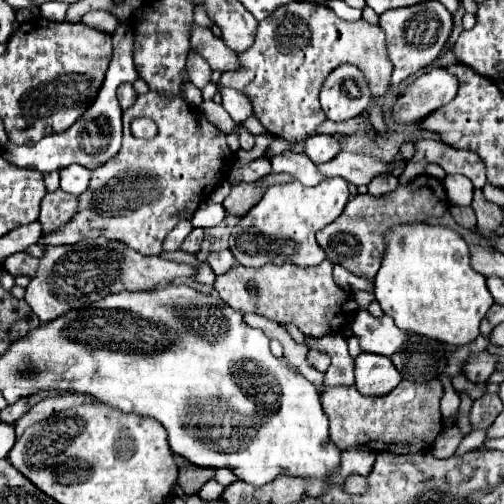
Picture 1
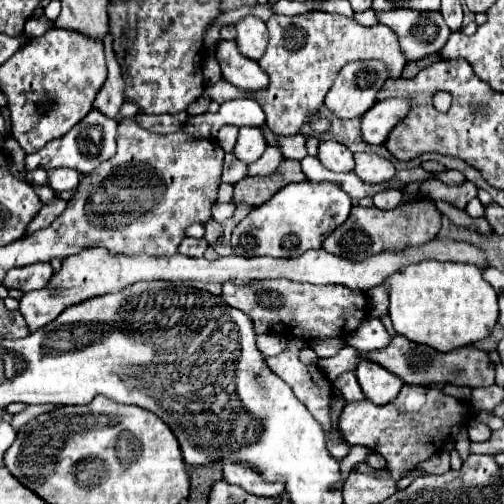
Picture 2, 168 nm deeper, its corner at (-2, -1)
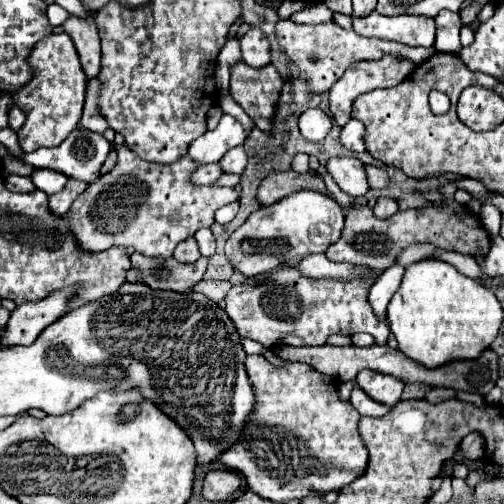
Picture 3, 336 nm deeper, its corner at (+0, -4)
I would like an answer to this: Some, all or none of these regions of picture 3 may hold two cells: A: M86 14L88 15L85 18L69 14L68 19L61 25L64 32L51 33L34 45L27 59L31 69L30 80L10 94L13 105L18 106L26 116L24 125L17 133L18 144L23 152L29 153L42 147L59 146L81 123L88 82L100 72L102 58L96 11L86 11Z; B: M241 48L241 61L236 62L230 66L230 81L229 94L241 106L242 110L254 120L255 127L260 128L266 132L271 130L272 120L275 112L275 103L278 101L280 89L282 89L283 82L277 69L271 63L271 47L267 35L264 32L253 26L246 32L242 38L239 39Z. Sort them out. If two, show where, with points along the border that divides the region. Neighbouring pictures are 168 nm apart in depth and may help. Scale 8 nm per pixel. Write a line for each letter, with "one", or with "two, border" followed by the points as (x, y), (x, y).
A: two, border (64, 32), (71, 39), (79, 56), (81, 68), (88, 79)
B: two, border (241, 61), (253, 67), (260, 67), (270, 63)

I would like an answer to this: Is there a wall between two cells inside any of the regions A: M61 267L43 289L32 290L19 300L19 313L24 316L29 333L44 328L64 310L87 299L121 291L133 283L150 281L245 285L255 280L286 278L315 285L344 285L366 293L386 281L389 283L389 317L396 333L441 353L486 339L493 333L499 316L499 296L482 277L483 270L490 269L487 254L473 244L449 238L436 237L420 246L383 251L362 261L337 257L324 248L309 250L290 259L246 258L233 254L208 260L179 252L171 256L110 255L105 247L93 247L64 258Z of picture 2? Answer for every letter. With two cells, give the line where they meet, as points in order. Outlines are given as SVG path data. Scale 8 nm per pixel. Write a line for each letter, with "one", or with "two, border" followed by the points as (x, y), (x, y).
A: two, border (482, 270), (471, 263), (426, 259), (404, 265), (392, 273), (386, 280)

